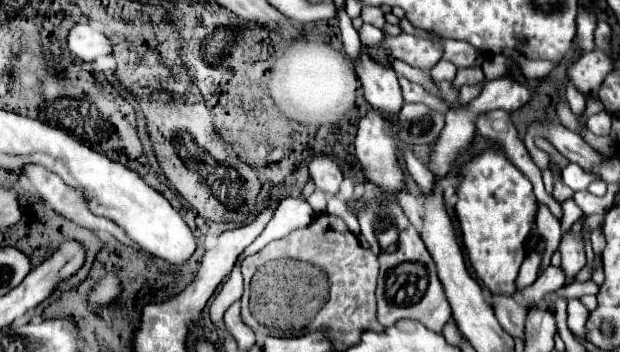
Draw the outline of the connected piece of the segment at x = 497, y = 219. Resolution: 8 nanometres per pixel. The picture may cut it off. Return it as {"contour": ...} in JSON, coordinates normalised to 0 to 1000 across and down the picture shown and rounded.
{"contour":[[[798,418],[782,423],[753,457],[737,503],[734,611],[756,741],[792,832],[827,838],[834,770],[853,719],[850,690],[866,605],[856,514]]]}

